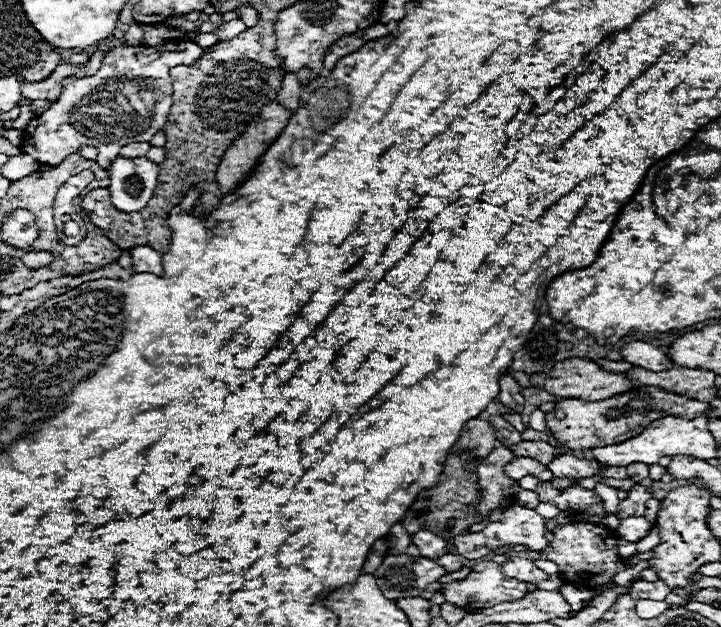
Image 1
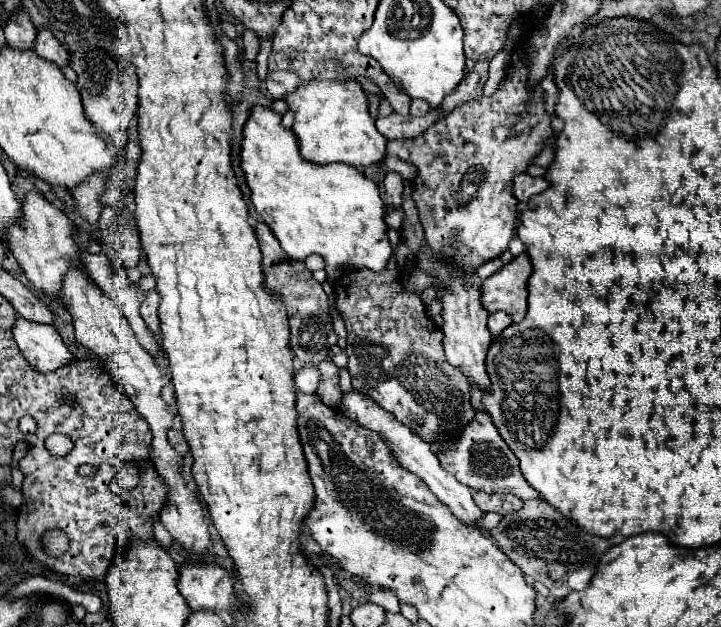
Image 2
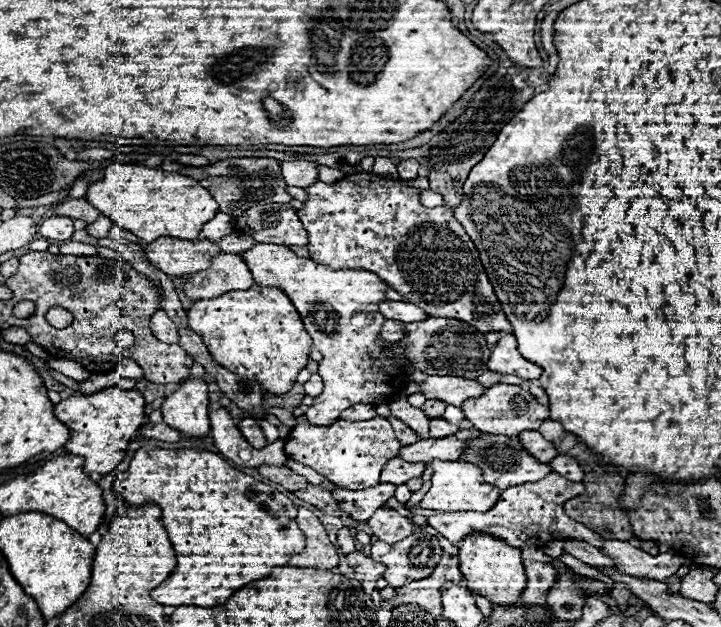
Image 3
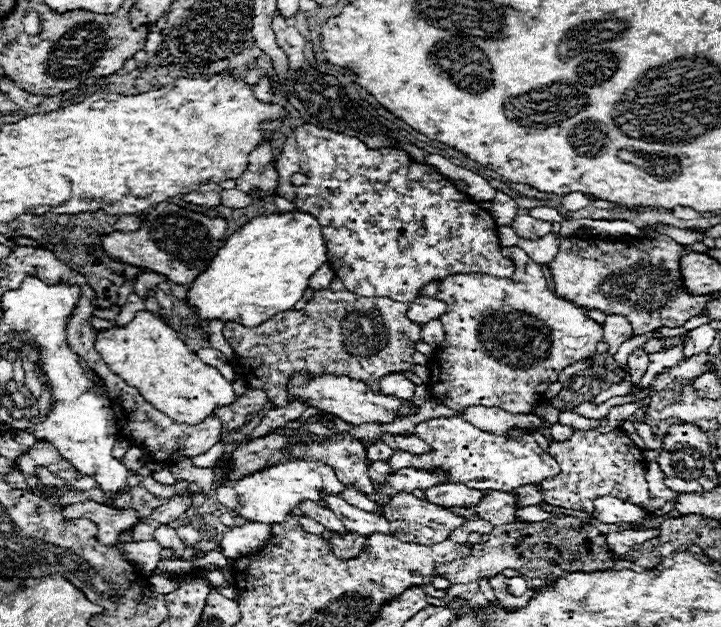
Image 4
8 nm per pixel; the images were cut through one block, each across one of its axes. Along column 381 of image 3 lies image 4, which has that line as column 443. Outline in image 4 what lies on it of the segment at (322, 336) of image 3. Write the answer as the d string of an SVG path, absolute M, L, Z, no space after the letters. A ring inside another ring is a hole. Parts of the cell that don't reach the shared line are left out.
M510 246L510 260L516 264L516 272L510 278L496 278L488 274L452 274L438 282L438 294L434 298L442 300L448 308L446 314L438 318L446 336L436 348L434 358L428 362L428 390L432 392L432 398L440 400L452 410L482 404L506 408L510 414L528 414L532 404L536 404L546 392L546 388L538 386L556 382L562 368L578 360L592 358L596 344L602 340L602 326L584 316L572 302L554 296L548 290L540 266L522 248Z

